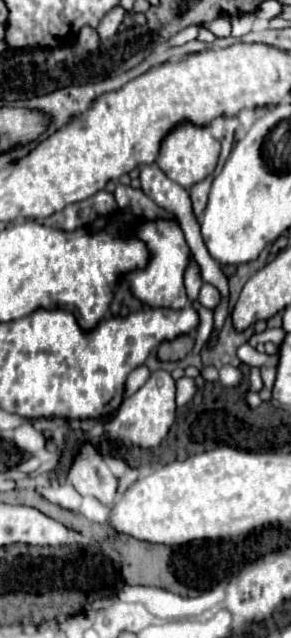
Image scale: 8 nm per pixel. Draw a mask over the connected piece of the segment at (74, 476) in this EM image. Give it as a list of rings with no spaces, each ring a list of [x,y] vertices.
[[[83,442],[73,456],[71,468],[67,472],[67,480],[75,486],[81,496],[95,496],[103,504],[113,504],[117,498],[117,478],[103,466],[105,457],[93,444]]]

